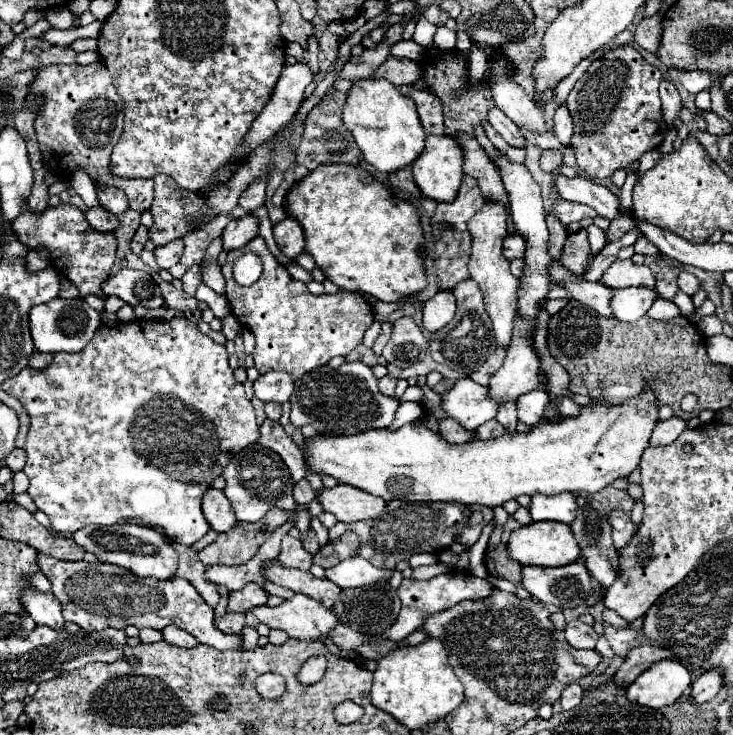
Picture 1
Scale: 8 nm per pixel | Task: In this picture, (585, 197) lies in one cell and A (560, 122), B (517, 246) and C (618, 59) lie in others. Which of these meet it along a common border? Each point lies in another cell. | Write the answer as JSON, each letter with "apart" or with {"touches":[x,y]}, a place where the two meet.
{"A":"apart","B":"apart","C":{"touches":[587,176]}}

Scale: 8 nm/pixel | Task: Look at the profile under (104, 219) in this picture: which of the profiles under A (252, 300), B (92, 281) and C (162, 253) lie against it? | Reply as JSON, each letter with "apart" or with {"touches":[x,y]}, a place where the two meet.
{"A":"apart","B":{"touches":[95,228]},"C":"apart"}

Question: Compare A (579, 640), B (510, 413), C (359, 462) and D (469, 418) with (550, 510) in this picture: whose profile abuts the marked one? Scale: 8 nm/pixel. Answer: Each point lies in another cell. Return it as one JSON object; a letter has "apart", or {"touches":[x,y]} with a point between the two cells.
{"A":"apart","B":"apart","C":{"touches":[553,494]},"D":"apart"}

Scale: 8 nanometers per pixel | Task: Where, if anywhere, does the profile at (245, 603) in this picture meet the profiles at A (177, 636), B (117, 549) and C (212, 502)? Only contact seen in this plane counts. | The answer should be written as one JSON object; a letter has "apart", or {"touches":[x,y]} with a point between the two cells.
{"A":"apart","B":"apart","C":"apart"}

